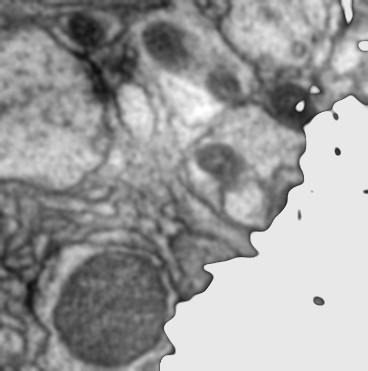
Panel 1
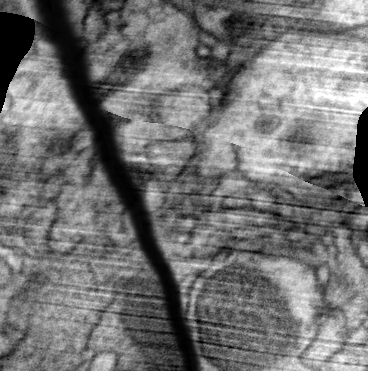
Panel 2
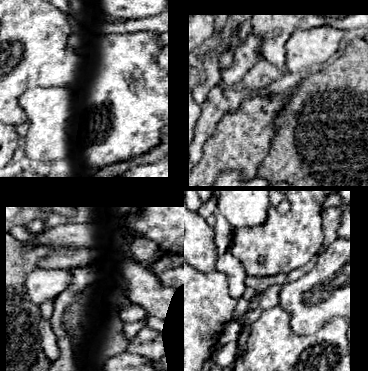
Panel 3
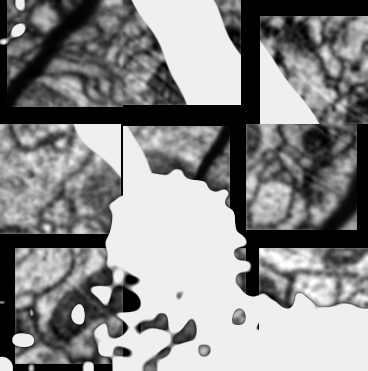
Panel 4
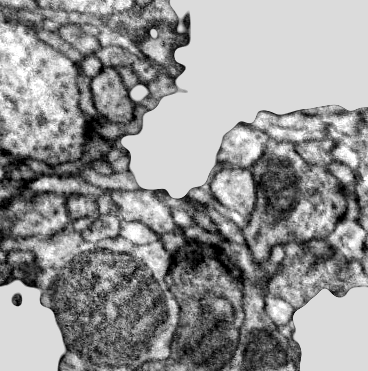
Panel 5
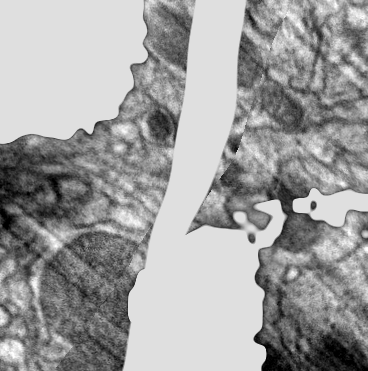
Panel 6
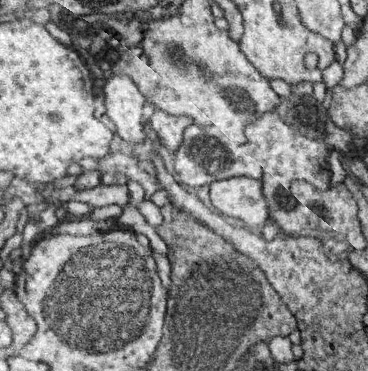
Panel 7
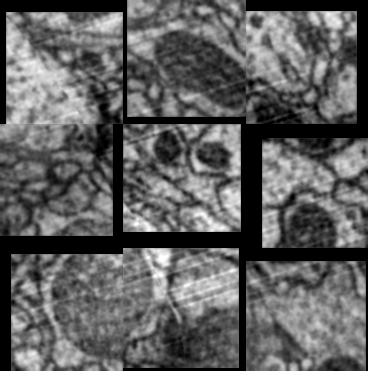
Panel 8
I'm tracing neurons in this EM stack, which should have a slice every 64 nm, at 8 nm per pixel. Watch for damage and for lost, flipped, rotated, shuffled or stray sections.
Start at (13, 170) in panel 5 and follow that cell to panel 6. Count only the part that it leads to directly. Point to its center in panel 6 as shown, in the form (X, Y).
(4, 160)

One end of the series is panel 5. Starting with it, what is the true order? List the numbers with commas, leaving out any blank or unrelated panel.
5, 6, 8, 4, 1, 7, 2, 3

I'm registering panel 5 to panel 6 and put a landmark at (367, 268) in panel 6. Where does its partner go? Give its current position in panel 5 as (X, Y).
(350, 249)

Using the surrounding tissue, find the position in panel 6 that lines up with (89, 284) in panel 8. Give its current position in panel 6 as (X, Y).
(79, 279)

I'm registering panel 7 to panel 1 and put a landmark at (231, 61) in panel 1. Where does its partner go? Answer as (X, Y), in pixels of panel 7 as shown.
(245, 71)

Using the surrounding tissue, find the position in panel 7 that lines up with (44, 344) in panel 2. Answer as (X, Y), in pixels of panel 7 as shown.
(343, 332)

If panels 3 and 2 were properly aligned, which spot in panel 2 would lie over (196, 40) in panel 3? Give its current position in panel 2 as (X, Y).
(23, 212)

